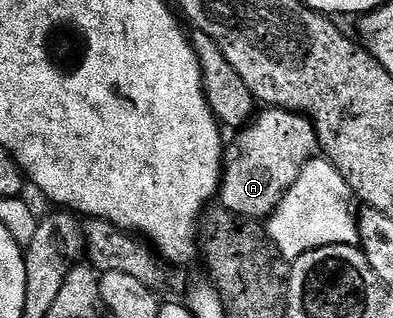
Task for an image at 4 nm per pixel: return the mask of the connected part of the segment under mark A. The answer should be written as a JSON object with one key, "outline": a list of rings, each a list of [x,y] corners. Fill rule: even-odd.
{"outline":[[[267,107],[260,110],[255,118],[238,132],[239,140],[235,148],[230,148],[225,159],[223,181],[217,196],[222,210],[230,211],[245,219],[263,221],[270,217],[277,209],[277,205],[285,197],[285,193],[297,181],[297,177],[309,160],[316,158],[319,151],[319,139],[315,136],[315,126],[306,115],[299,115],[296,111],[285,111],[281,107]]]}

